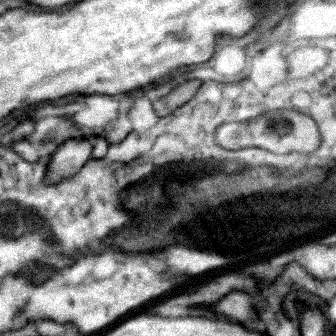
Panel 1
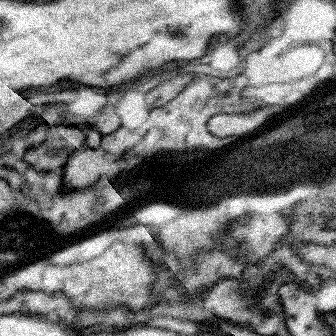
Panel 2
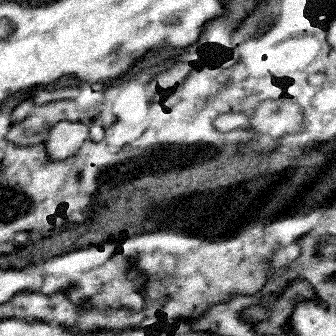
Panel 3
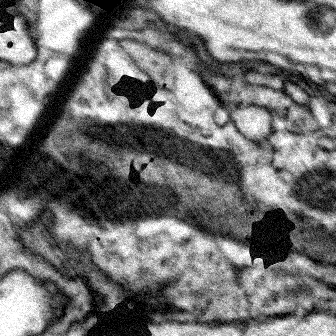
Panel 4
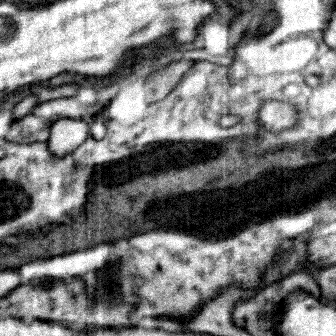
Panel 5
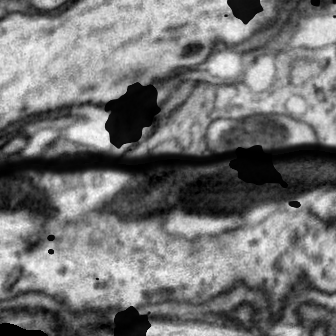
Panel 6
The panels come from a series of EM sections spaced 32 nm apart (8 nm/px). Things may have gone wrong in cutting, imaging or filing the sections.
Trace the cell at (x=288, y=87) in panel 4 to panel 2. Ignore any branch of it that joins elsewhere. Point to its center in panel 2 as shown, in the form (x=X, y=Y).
(x=40, y=135)

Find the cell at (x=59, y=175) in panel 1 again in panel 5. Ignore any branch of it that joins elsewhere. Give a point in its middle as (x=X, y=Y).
(x=66, y=136)

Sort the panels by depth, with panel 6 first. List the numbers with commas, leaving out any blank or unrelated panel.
6, 1, 2, 3, 5, 4

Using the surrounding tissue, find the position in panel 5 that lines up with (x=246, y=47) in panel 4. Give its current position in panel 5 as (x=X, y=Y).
(x=77, y=56)

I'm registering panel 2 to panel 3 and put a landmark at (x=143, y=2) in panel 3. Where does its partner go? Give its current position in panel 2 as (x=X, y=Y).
(x=144, y=10)

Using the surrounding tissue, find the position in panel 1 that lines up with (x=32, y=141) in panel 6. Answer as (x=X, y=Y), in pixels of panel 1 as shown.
(x=37, y=129)

